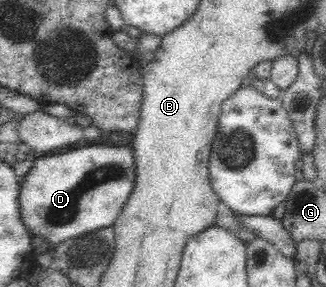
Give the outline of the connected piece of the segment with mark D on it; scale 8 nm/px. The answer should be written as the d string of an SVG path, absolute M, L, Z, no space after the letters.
M130 145L87 146L39 158L25 174L18 188L17 202L20 219L32 237L43 238L51 248L69 238L111 226L133 190L135 175L136 168Z

